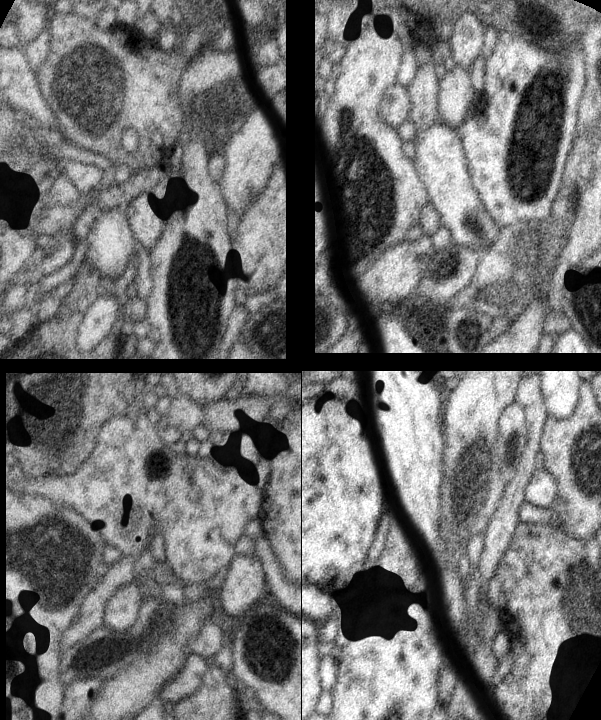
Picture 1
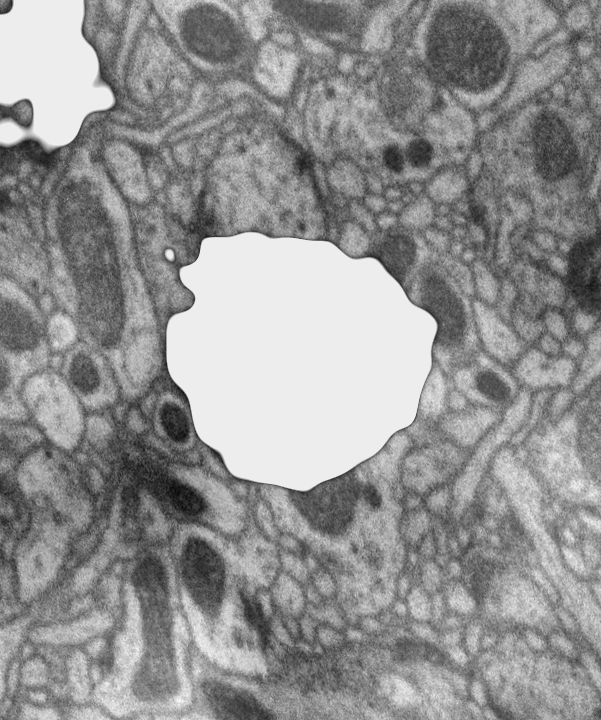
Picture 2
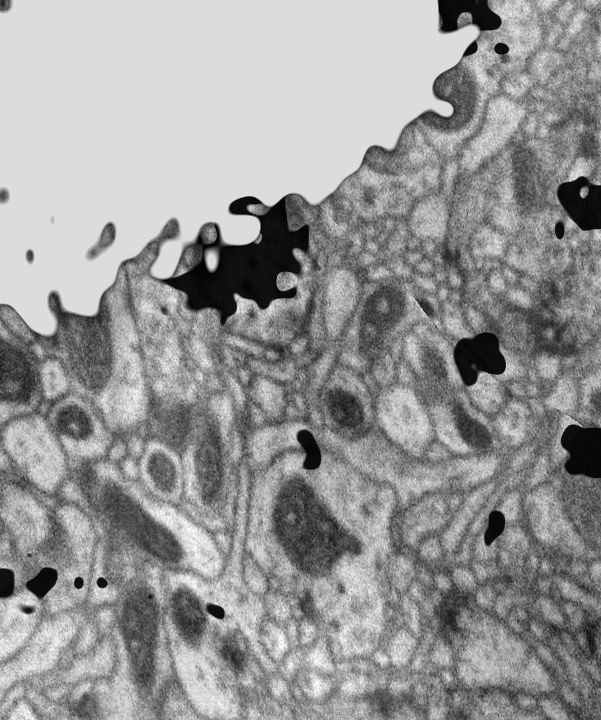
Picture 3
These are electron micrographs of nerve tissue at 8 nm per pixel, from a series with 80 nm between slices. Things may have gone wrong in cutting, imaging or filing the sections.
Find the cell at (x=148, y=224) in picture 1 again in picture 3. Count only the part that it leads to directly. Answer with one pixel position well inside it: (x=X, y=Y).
(x=485, y=391)

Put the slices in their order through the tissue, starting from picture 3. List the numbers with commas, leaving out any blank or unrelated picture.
3, 2, 1

